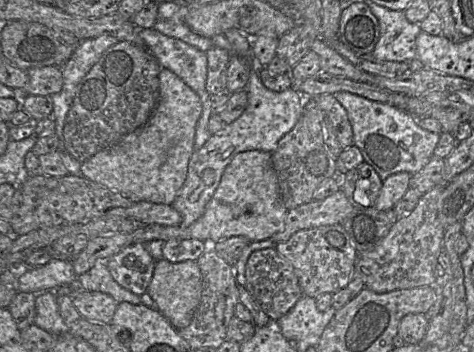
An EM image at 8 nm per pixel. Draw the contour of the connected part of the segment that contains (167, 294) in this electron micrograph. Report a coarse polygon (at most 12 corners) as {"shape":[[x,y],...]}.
{"shape":[[156,261],[148,294],[178,331],[199,306],[197,261]]}

